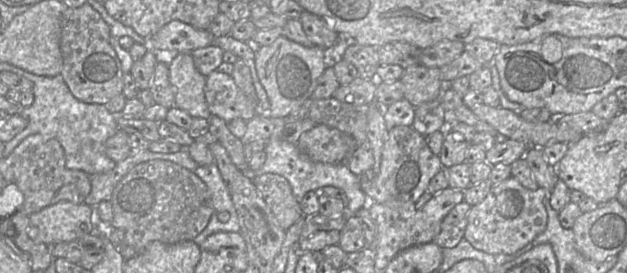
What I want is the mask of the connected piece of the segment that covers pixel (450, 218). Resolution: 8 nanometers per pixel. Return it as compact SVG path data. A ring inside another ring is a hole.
M463 201L457 204L445 216L441 223L441 230L434 238L434 243L442 249L453 248L464 238L471 205Z

